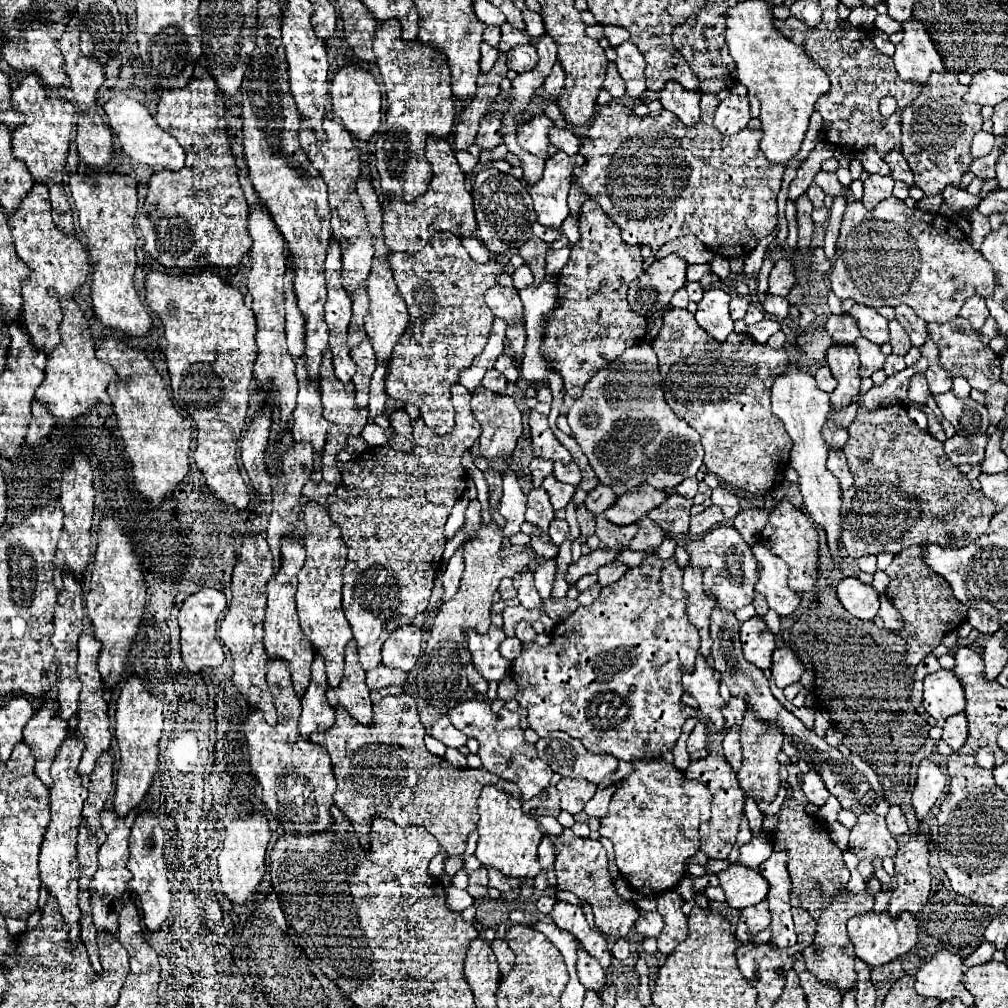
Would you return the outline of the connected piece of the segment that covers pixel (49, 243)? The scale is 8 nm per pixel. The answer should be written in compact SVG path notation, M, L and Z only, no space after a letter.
M35 183L31 193L23 199L15 215L9 217L13 243L17 255L31 269L29 279L23 283L23 325L35 349L49 355L59 345L59 323L63 320L61 299L75 297L75 293L89 281L91 263L87 251L75 237L63 235L51 219L49 189Z

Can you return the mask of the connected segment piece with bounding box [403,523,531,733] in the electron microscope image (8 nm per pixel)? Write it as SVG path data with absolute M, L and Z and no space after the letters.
M481 525L475 539L469 539L465 543L465 571L461 579L461 587L457 595L449 601L445 601L435 617L435 623L431 627L429 639L425 643L425 649L421 651L419 663L407 673L407 683L403 685L405 693L409 693L419 709L421 723L425 725L427 733L431 731L433 723L441 719L443 715L449 715L451 707L457 707L459 703L473 699L475 693L469 691L467 683L467 665L471 661L471 653L467 649L467 631L475 629L479 633L487 631L491 627L491 597L499 587L499 581L503 577L513 577L517 571L529 565L529 555L517 553L507 559L499 555L503 541L501 529L491 525Z

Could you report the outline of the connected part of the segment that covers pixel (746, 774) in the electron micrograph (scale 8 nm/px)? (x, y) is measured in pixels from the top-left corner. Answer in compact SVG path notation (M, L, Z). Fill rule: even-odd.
M749 709L747 715L743 717L743 725L741 725L741 751L743 751L743 765L737 771L737 781L741 785L741 789L745 791L747 797L759 801L767 801L771 803L777 797L779 791L779 761L777 761L777 753L781 751L781 743L783 743L783 733L777 727L769 727L763 721L757 721L753 711Z

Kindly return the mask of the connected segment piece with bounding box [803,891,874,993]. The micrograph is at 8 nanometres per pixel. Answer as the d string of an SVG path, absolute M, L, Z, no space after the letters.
M866 891L863 892L863 899L853 893L839 893L821 913L821 919L817 921L817 933L813 945L809 945L803 951L803 959L807 965L807 971L811 971L823 985L835 985L841 993L847 993L849 989L855 987L855 969L853 969L853 947L851 939L847 935L847 921L853 915L861 915L865 911L872 910L874 905L874 896Z

